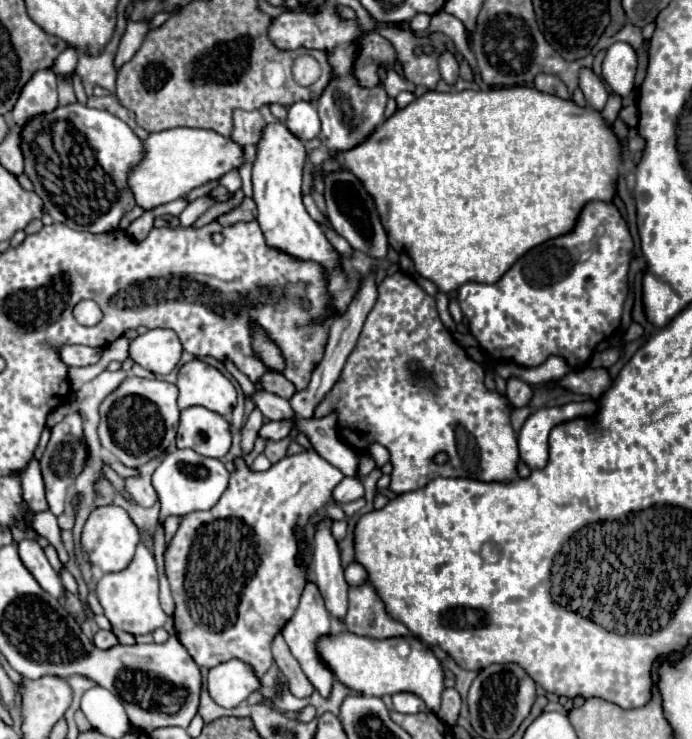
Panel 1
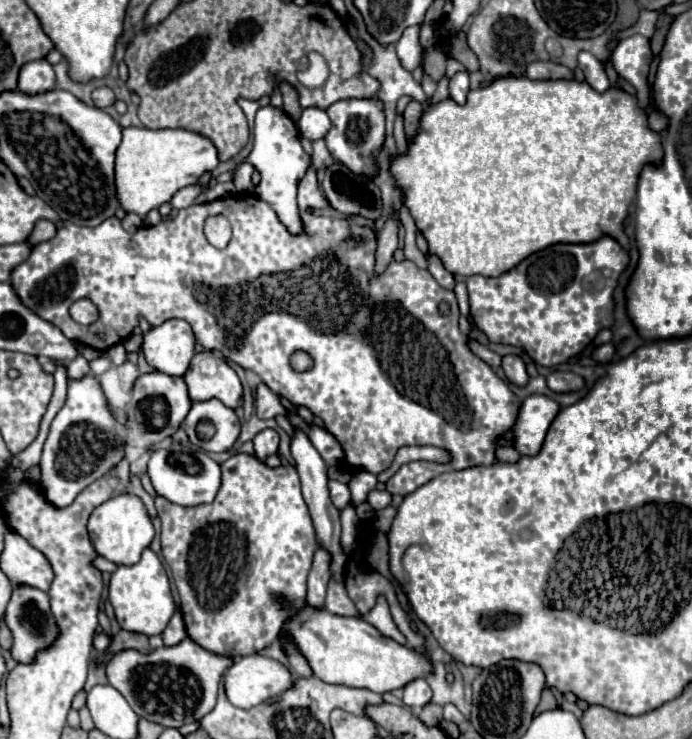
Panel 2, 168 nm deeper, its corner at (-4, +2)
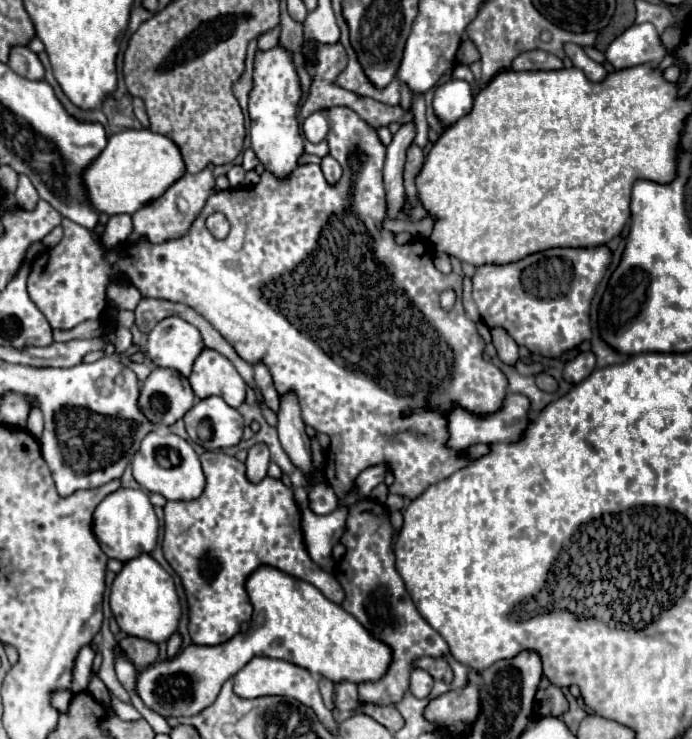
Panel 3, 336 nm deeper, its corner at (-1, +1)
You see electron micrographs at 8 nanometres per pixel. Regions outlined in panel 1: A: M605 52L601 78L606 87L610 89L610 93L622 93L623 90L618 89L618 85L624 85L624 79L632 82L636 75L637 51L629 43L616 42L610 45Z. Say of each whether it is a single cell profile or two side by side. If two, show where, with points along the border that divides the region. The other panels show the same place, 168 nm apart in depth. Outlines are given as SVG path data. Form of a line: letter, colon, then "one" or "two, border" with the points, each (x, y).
A: one

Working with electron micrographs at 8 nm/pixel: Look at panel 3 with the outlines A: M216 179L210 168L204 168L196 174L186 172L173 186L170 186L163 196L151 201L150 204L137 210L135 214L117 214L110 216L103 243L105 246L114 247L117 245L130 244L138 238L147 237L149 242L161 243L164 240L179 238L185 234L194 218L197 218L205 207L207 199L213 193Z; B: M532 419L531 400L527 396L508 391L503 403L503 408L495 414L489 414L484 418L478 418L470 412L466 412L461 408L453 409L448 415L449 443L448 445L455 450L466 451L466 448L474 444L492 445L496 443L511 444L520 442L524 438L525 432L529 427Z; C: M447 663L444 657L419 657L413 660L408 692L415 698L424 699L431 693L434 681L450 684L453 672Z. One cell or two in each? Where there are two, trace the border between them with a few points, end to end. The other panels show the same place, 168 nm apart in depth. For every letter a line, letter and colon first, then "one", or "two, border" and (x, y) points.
A: two, border (132, 215), (132, 231), (128, 236), (128, 243)
B: one
C: two, border (412, 669), (414, 667), (421, 667), (434, 680)

